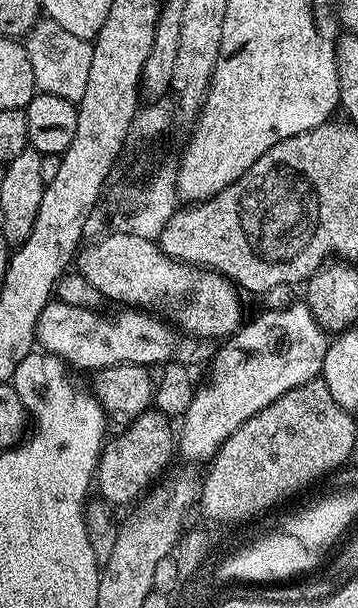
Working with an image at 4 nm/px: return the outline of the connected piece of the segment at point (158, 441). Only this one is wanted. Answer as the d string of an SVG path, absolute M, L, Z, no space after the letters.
M157 409L145 411L103 446L96 468L96 491L101 498L111 505L133 504L154 483L153 479L157 480L171 466L170 458L176 455L176 431L170 423Z

